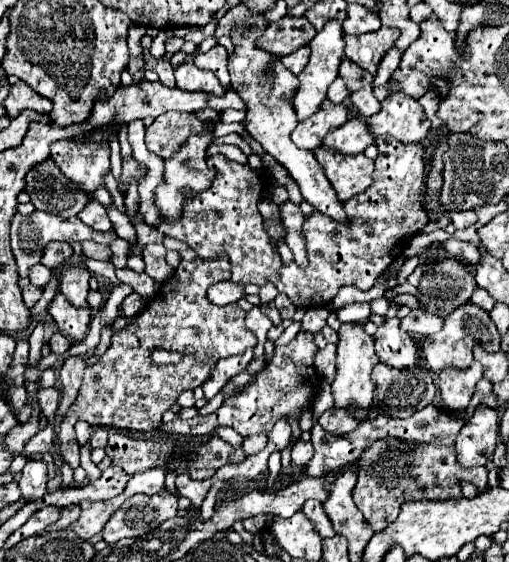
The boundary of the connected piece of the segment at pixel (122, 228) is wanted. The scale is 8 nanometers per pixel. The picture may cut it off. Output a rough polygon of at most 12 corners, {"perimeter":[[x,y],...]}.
{"perimeter":[[114,205],[108,207],[108,217],[118,237],[134,239],[130,219]]}

